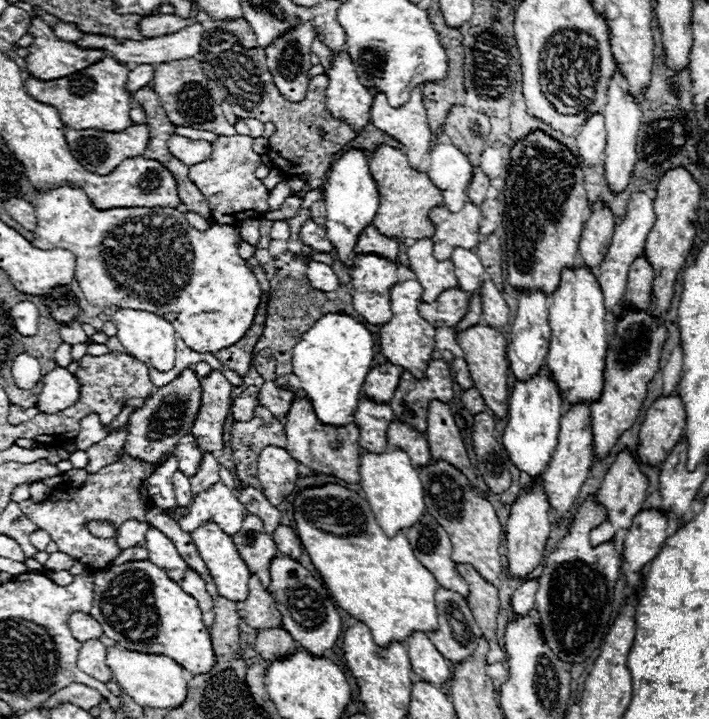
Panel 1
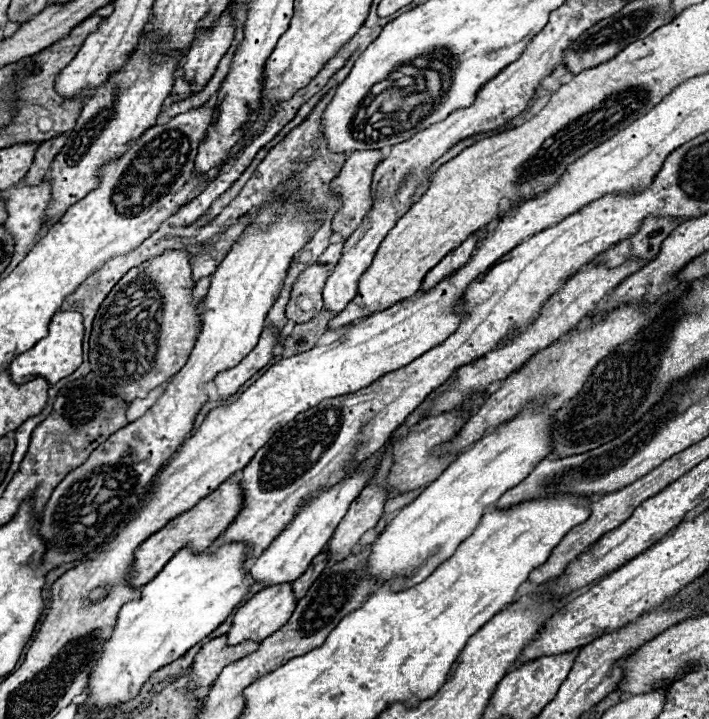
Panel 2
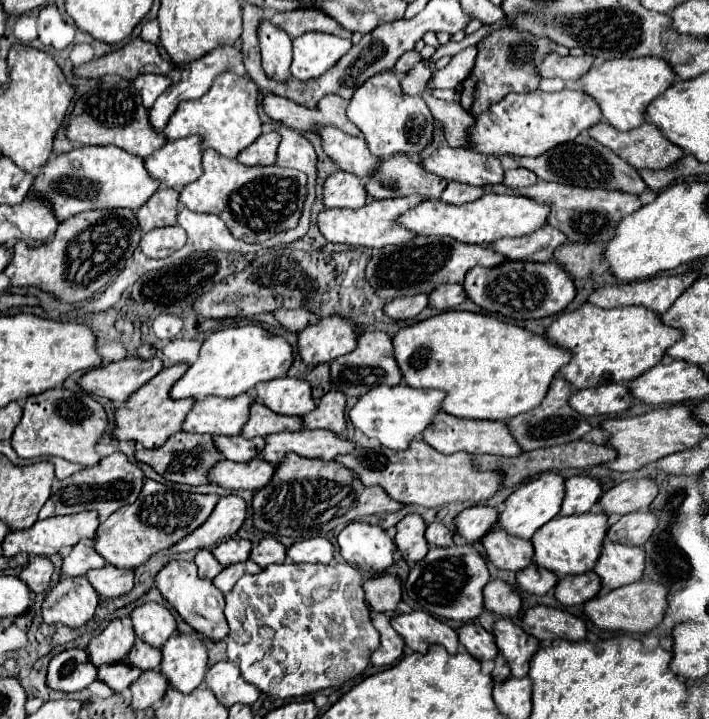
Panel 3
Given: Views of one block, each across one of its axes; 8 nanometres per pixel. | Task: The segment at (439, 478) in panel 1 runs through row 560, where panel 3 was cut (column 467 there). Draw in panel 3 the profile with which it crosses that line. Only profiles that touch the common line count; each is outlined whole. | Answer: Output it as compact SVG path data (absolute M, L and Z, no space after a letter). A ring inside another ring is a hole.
M414 440L406 450L394 452L378 448L354 448L348 454L336 456L336 462L352 470L364 486L382 486L386 494L400 504L420 504L436 508L450 502L472 502L480 504L494 496L500 488L500 478L496 474L472 470L472 456L456 452L444 456L432 450L426 442Z

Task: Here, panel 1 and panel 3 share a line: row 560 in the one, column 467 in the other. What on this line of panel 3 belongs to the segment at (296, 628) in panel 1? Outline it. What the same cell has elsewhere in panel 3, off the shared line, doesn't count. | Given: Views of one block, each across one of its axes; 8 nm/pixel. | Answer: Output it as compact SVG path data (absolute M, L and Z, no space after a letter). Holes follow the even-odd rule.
M502 262L494 268L472 268L464 278L466 296L490 314L504 316L508 320L538 320L562 312L576 296L572 278L556 266L556 262Z

